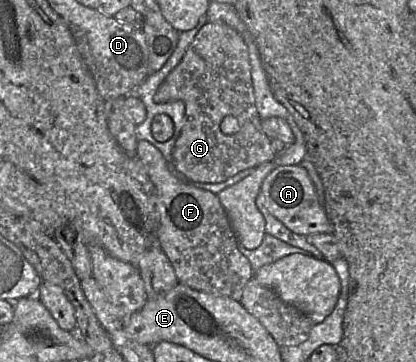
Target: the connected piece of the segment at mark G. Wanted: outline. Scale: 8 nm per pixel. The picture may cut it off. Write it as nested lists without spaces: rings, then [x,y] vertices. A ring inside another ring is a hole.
[[[207,23],[195,36],[181,62],[172,70],[158,87],[154,102],[157,104],[183,101],[185,120],[173,149],[173,163],[187,178],[203,183],[220,183],[235,174],[257,168],[272,161],[276,155],[271,149],[271,140],[264,134],[261,118],[255,105],[248,47],[243,37],[224,23]],[[224,117],[235,117],[240,129],[235,134],[225,134],[220,125]]]

